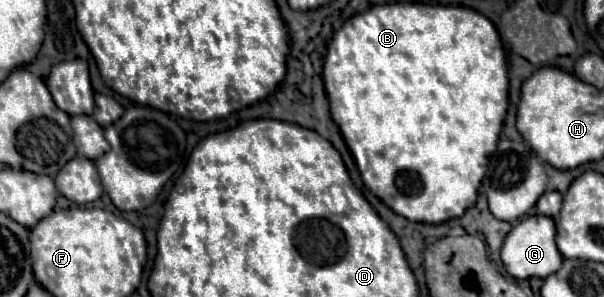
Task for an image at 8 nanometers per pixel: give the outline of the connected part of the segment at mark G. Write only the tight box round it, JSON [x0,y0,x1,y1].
[501,214,563,278]

